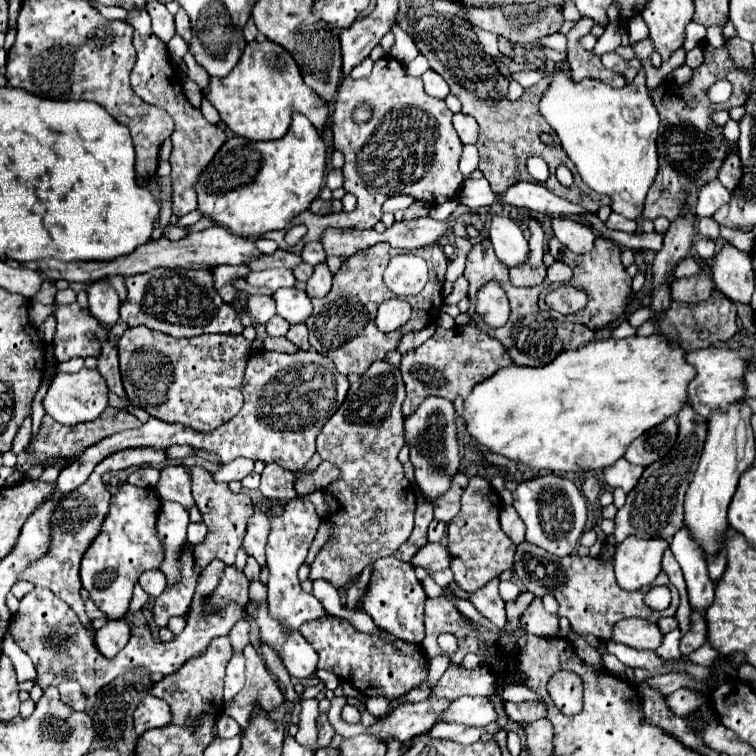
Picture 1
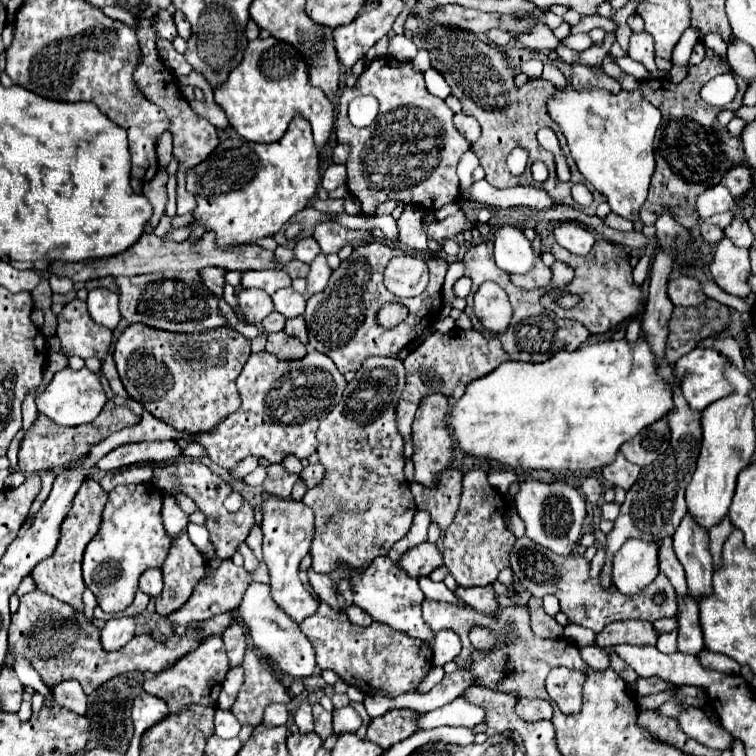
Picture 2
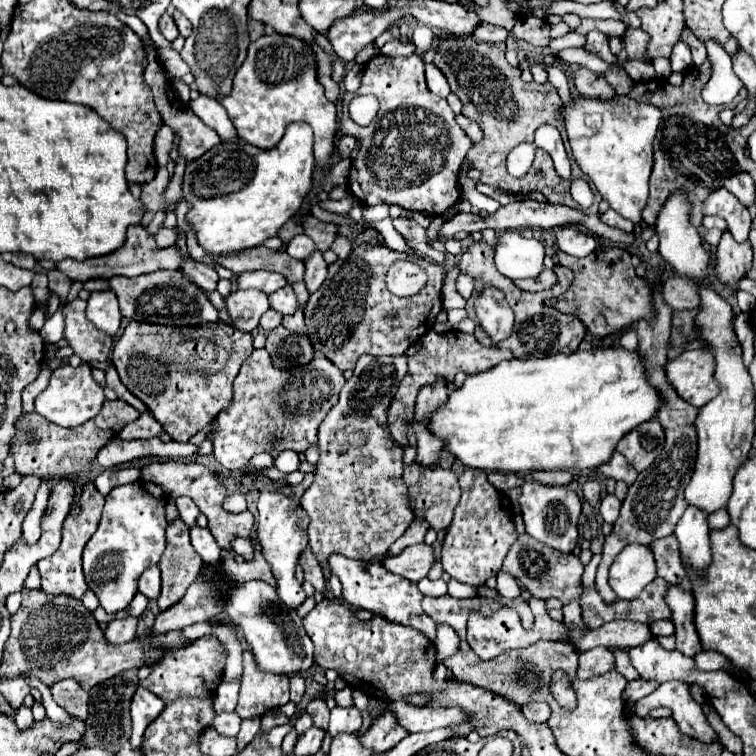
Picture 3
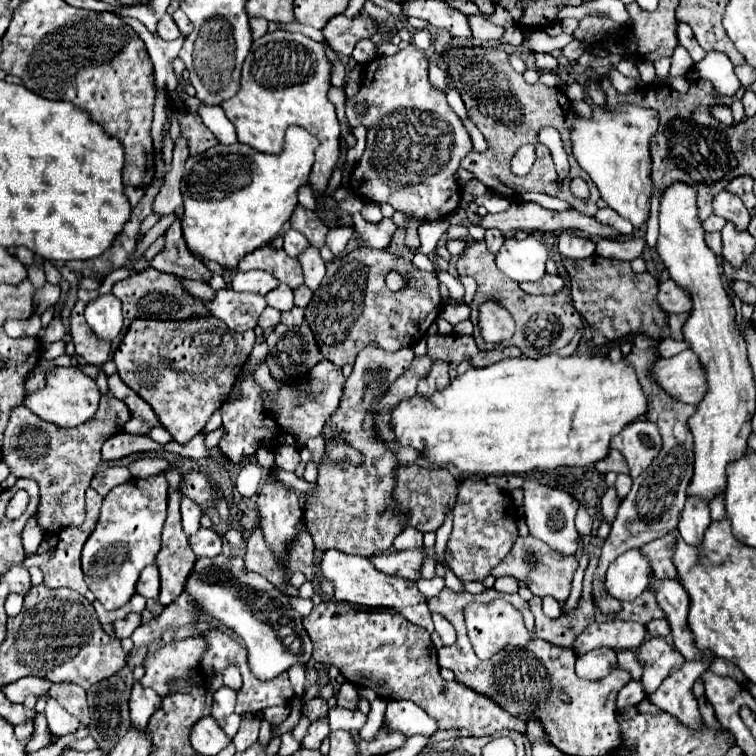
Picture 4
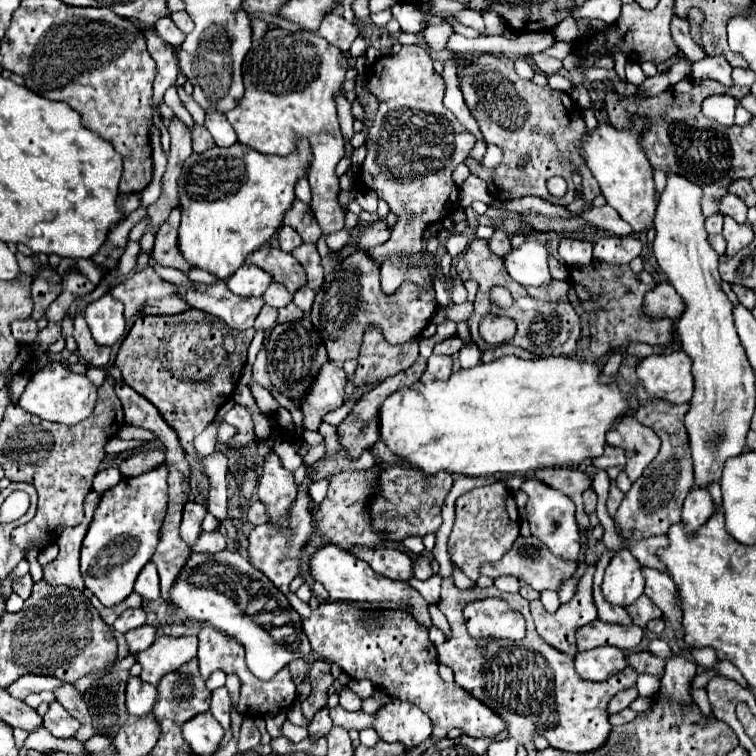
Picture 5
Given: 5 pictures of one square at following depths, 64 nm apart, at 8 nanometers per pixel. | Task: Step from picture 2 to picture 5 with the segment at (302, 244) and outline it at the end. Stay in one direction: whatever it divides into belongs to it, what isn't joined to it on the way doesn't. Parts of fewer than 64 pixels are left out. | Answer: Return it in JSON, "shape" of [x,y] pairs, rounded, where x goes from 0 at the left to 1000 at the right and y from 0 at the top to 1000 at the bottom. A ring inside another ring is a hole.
{"shape":[[[373,299],[365,312],[368,312],[370,328],[373,328],[376,333],[386,333],[389,328],[394,328],[394,325],[399,323],[399,315],[397,315],[386,302],[381,302],[381,299]]]}

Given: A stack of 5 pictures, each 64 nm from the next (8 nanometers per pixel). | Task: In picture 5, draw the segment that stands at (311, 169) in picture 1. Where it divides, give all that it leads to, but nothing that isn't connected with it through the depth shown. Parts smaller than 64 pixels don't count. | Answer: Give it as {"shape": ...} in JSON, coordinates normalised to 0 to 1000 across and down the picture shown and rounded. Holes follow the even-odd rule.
{"shape":[[[397,183],[392,188],[389,201],[381,206],[347,204],[315,188],[302,196],[283,193],[267,204],[254,204],[243,214],[243,228],[235,241],[238,272],[241,272],[241,294],[238,294],[235,317],[238,317],[241,339],[251,349],[262,352],[265,357],[275,357],[294,370],[307,365],[320,352],[323,341],[339,328],[357,320],[357,315],[373,299],[376,283],[392,265],[389,246],[397,235],[407,230],[410,214],[413,214],[413,198],[405,183]]]}

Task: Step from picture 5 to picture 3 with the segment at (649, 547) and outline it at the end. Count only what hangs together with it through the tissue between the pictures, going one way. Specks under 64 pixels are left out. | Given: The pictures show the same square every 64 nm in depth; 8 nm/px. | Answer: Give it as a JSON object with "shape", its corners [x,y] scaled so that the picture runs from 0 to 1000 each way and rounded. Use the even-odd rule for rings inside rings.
{"shape":[[[892,709],[873,712],[873,714],[862,717],[860,725],[862,725],[868,746],[870,746],[870,762],[876,762],[884,772],[902,775],[907,757],[905,757],[902,741],[899,741],[894,712]]]}

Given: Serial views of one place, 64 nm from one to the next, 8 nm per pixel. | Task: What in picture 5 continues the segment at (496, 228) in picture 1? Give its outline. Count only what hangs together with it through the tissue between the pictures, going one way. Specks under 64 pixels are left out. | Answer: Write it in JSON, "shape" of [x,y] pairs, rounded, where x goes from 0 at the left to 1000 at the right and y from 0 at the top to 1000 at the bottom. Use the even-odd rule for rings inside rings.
{"shape":[[[696,317],[690,325],[677,328],[667,341],[669,360],[690,378],[720,378],[730,370],[722,349],[722,325],[709,317]]]}

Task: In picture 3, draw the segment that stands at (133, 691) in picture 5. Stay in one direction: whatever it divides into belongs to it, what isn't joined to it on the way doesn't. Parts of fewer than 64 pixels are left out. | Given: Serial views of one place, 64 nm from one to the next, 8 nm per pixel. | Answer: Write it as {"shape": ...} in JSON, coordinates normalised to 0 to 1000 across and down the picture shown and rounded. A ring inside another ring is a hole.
{"shape":[[[183,910],[180,921],[175,923],[175,974],[172,974],[172,984],[175,992],[183,992],[188,984],[188,971],[196,963],[196,958],[201,952],[209,950],[209,944],[217,939],[217,929],[209,921],[201,921],[201,915],[196,915],[193,910]]]}

